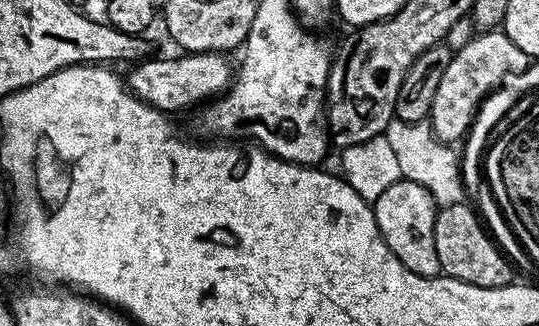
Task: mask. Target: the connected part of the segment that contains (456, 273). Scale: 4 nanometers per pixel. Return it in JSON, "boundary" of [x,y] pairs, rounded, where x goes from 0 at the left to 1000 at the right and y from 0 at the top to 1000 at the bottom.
{"boundary":[[[855,620],[814,635],[807,656],[807,748],[818,844],[900,883],[933,883],[955,868],[957,847],[944,791],[917,752],[915,730],[866,626]]]}

